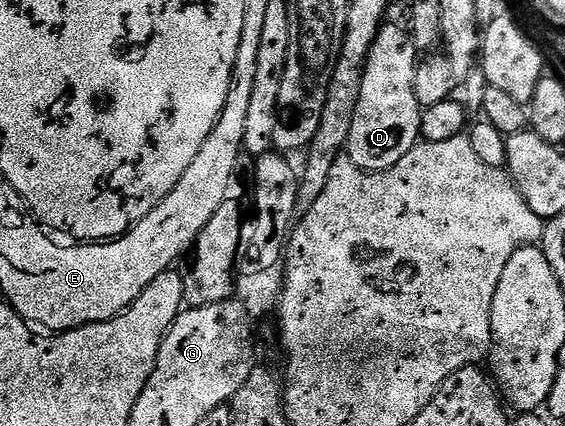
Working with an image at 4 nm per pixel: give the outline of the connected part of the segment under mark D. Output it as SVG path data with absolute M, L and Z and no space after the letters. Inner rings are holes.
M381 25L368 48L360 99L350 124L346 157L363 170L388 170L421 141L422 108L414 88L418 51L411 33L400 26Z

